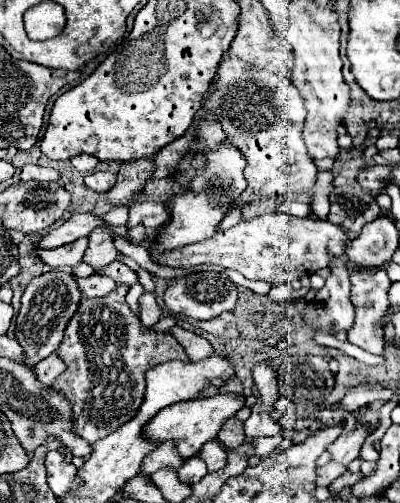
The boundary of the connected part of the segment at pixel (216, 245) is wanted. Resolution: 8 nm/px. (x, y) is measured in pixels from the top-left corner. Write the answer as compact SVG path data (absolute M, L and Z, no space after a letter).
M268 213L258 215L254 219L242 221L232 229L218 231L210 239L200 243L192 243L174 251L164 253L156 265L166 267L194 267L194 265L220 265L226 269L234 269L252 281L268 281L268 283L292 283L294 279L304 277L306 273L314 273L320 267L328 267L334 257L344 257L346 249L346 233L342 227L332 225L330 221L312 221L308 217L300 219L286 213Z

